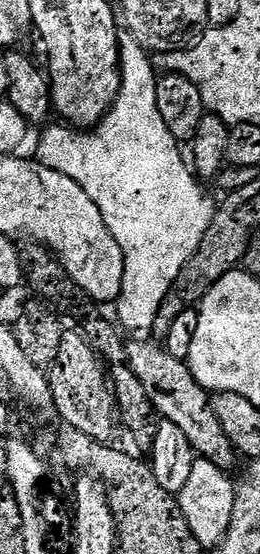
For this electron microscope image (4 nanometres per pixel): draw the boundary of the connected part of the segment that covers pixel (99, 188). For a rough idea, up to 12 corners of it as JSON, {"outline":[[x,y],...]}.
{"outline":[[119,35],[93,132],[37,158],[77,180],[125,256],[124,331],[150,331],[217,206],[157,108],[152,55]]}

